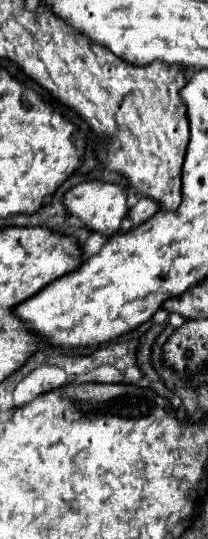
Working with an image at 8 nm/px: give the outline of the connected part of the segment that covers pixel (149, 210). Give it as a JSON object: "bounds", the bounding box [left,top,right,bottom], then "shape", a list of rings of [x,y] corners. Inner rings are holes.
{"bounds":[127,198,159,226],"shape":[[[141,198],[133,208],[129,208],[127,216],[133,222],[133,226],[139,226],[139,224],[147,222],[157,210],[159,210],[159,206],[155,202],[151,202],[149,198]]]}

